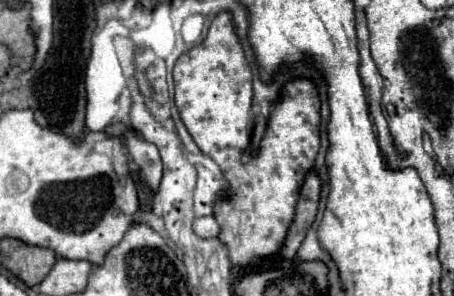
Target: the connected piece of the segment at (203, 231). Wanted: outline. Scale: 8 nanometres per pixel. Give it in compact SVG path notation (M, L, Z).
M209 215L209 217L199 217L199 219L195 219L193 231L195 231L199 237L217 237L219 231L221 231L221 227L219 227L219 223L215 221L215 217Z

